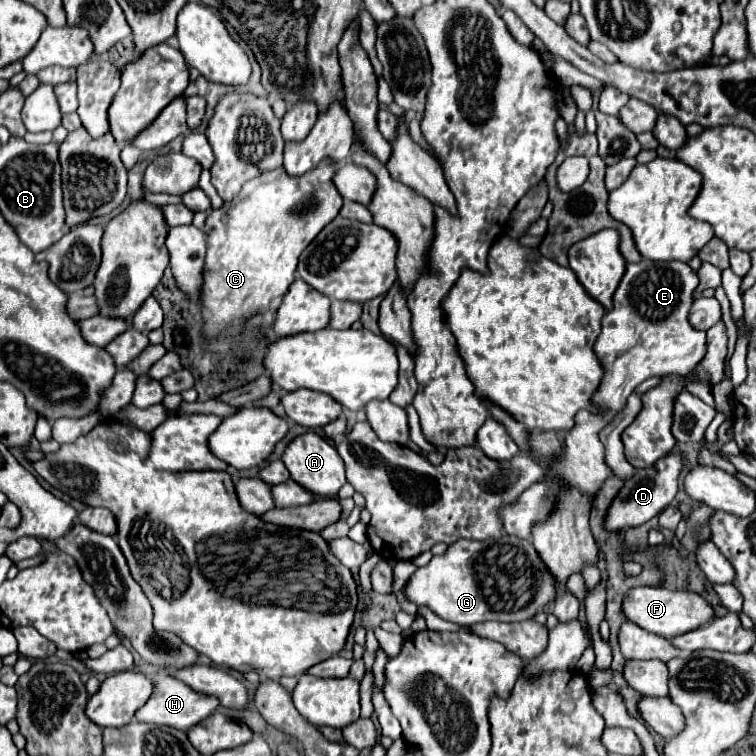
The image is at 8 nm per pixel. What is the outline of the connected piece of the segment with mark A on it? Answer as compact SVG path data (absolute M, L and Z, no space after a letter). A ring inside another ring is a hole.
M306 432L306 434L294 438L286 446L286 450L282 454L282 462L284 462L286 470L290 472L290 478L294 482L298 482L304 490L308 490L316 496L332 498L346 484L344 462L340 462L340 456L336 454L336 448L330 442L326 442L324 438L320 438L318 434L314 434L314 432Z

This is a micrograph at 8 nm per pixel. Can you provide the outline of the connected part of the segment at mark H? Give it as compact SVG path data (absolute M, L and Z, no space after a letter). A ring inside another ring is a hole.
M160 670L154 678L152 678L156 690L152 694L152 698L140 708L140 712L136 714L136 718L140 722L152 722L152 724L164 724L164 726L176 726L178 730L188 730L192 726L196 726L198 722L202 722L204 718L208 718L210 714L216 712L216 708L220 706L220 700L214 696L206 696L200 692L194 692L190 686L186 686L184 682L172 678L170 674L166 674L164 670Z

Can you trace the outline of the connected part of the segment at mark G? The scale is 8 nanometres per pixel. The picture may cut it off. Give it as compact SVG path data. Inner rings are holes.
M502 534L498 540L458 540L448 546L444 554L418 568L408 584L404 596L418 608L428 606L442 620L458 626L472 626L486 620L520 622L536 614L536 610L552 602L552 576L540 564L532 542Z

